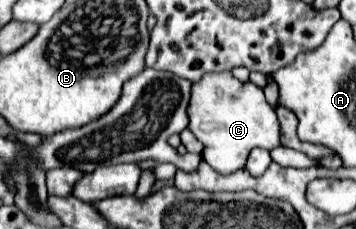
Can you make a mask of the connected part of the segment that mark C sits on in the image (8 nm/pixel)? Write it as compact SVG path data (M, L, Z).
M206 72L192 84L188 118L188 130L204 144L202 158L224 174L244 168L252 148L272 150L280 146L278 118L274 108L264 100L262 88L252 82L240 82L230 72Z

